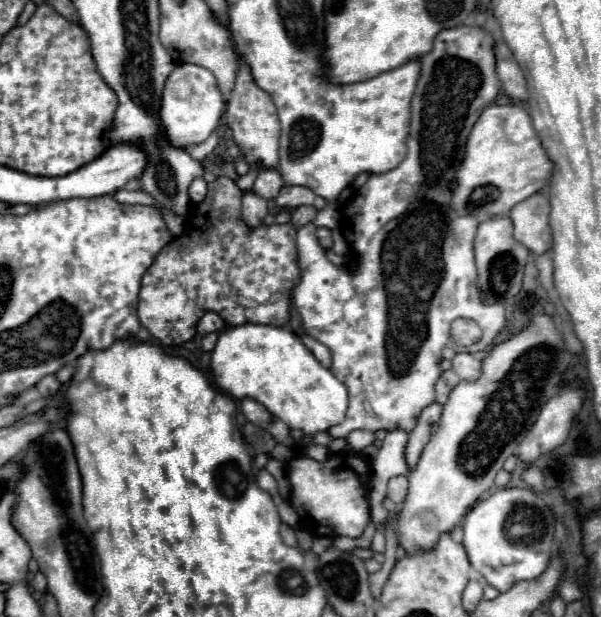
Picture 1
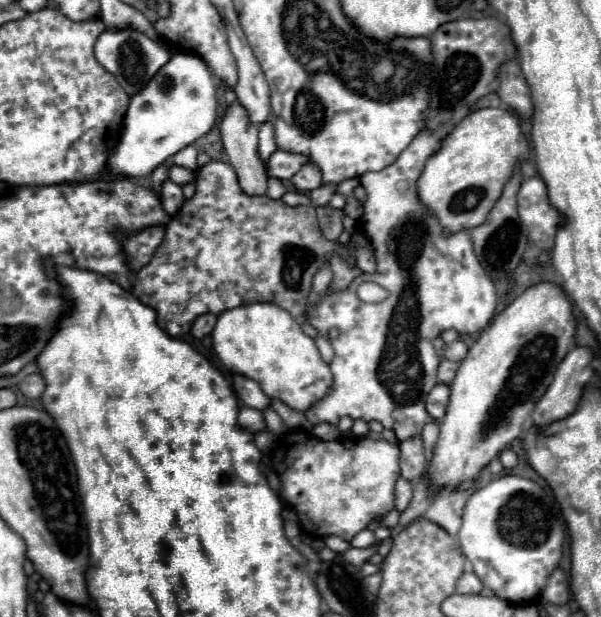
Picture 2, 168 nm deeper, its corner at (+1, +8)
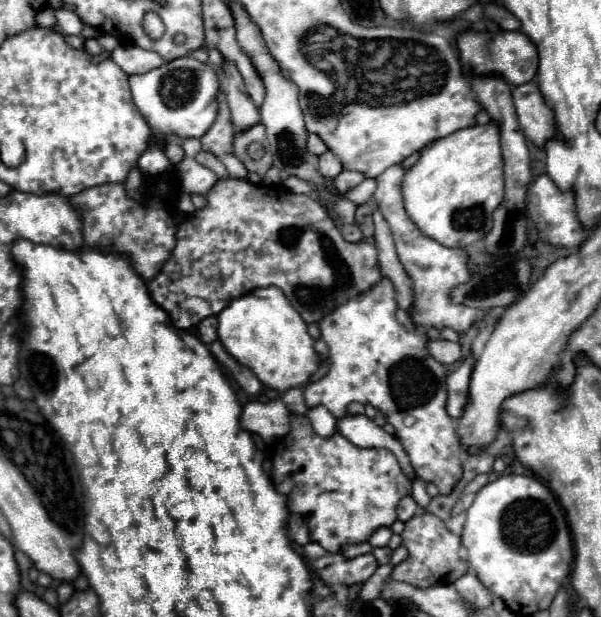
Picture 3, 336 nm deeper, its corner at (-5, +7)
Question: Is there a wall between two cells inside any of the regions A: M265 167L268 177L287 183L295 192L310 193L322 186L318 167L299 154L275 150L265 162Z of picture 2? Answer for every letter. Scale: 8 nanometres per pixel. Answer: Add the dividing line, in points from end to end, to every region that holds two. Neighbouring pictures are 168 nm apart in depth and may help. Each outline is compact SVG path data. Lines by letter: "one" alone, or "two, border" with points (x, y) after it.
A: two, border (307, 162), (290, 178), (288, 183)

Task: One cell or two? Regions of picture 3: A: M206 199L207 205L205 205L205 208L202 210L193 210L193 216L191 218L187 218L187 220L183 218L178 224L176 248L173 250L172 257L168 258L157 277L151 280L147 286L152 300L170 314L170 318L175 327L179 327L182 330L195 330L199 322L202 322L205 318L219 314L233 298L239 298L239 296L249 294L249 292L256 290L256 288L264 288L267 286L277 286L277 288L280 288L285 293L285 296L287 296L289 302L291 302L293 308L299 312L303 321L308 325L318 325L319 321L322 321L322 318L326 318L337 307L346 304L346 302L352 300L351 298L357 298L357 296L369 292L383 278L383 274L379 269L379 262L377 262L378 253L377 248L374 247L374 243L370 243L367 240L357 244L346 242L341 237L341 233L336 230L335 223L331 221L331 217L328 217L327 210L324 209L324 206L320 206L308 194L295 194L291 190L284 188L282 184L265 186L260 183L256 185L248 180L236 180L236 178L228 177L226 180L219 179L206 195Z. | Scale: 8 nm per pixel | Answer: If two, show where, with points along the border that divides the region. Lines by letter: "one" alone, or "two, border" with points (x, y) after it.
A: one

